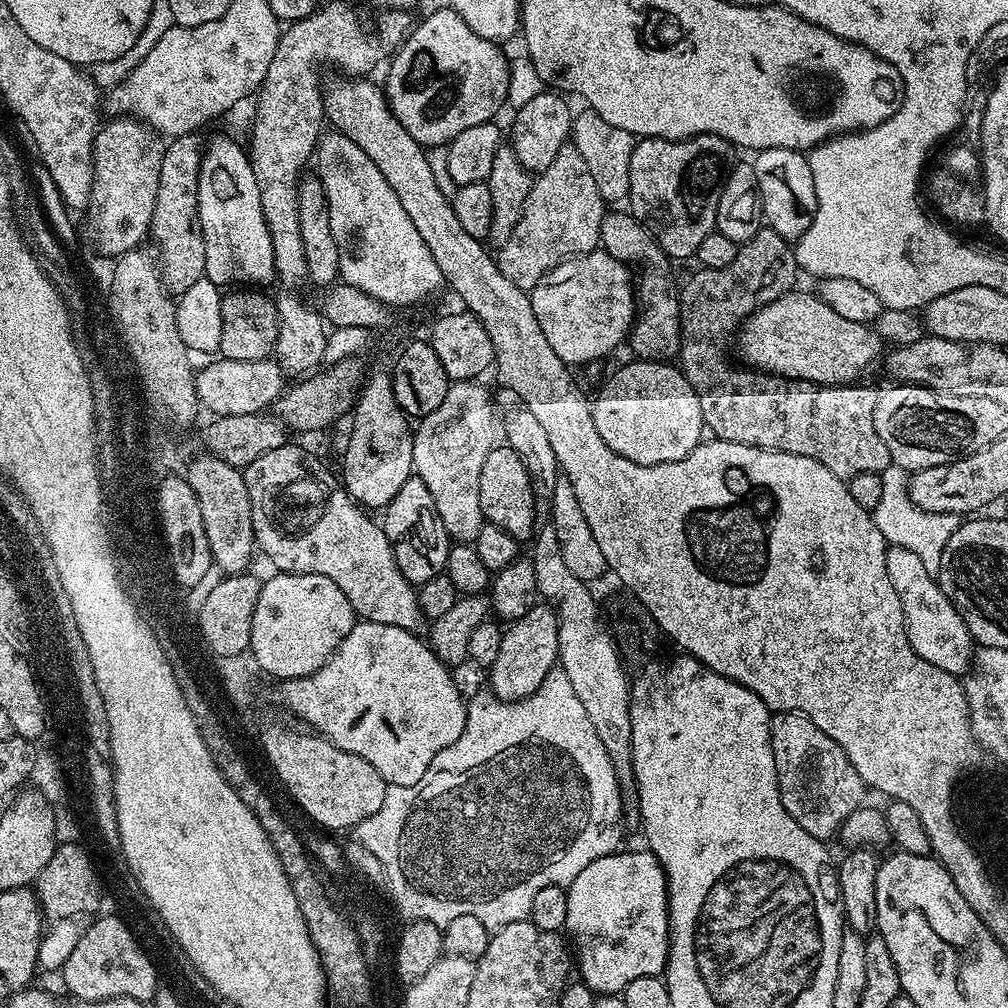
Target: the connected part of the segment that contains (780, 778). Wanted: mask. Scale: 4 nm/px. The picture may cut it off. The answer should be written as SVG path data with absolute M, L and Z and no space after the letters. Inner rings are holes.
M777 712L771 717L772 749L776 781L786 806L786 814L802 826L814 838L828 842L839 833L842 822L865 803L866 785L858 776L858 770L850 766L850 758L803 712Z

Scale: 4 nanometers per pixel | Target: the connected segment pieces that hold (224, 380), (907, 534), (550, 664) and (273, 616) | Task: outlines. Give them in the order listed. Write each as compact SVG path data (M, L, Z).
M212 358L204 369L196 372L196 397L200 399L205 409L212 411L213 417L229 416L230 414L254 414L263 413L271 409L284 393L286 387L286 373L275 359L267 358L256 361L232 361L223 358Z
M895 466L879 473L880 497L876 500L876 508L871 509L872 520L889 545L910 550L910 554L918 554L918 558L922 558L922 566L936 574L940 571L942 550L946 550L950 534L960 528L962 520L954 514L938 514L919 508L908 493L909 479L909 473Z
M538 602L522 618L511 621L504 628L502 646L498 649L498 658L494 658L486 676L492 685L490 691L498 700L524 700L542 684L560 658L558 650L558 618L556 612L547 603Z
M281 572L272 574L260 586L258 606L254 606L254 622L250 630L250 656L256 659L256 664L268 676L277 676L280 682L302 678L314 674L332 657L334 650L350 634L350 630L358 622L358 617L352 610L352 604L322 574L294 574Z

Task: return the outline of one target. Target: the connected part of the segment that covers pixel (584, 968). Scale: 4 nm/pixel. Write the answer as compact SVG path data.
M617 850L611 852L609 856L603 856L594 862L590 862L590 866L586 866L586 870L582 870L582 874L578 874L578 878L574 878L574 882L567 885L568 901L566 902L564 928L567 939L574 949L574 960L578 965L578 972L580 968L579 979L594 994L623 993L624 988L630 986L630 982L634 982L634 978L660 976L668 966L668 880L664 877L664 868L661 866L659 858L650 850L643 850L644 852L624 851Z

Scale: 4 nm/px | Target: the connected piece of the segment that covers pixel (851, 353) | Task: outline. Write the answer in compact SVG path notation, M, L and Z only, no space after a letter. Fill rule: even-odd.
M793 290L787 292L784 296L780 296L774 302L770 302L766 306L759 308L753 316L748 317L742 325L742 331L738 336L738 344L740 340L740 356L739 359L743 361L747 367L753 370L762 372L771 372L773 376L784 376L788 380L807 380L809 384L827 384L829 386L848 386L856 380L876 359L880 356L880 347L882 341L878 333L874 332L869 325L859 324L858 322L850 322L850 318L842 318L834 310L830 310L830 306L826 306L826 302L822 302L819 295L808 292L800 292L801 290Z

